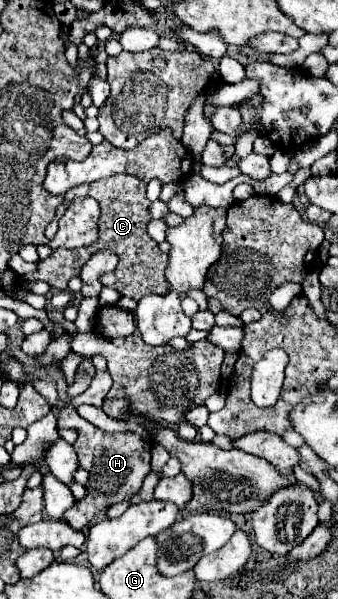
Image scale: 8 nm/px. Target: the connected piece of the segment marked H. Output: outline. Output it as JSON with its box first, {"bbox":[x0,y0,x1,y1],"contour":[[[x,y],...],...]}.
{"bbox":[59,409,151,529],"contour":[[[63,409],[59,413],[59,425],[63,427],[71,427],[77,431],[77,441],[73,443],[75,451],[77,451],[77,463],[81,469],[89,471],[89,483],[85,485],[87,495],[83,499],[79,499],[67,513],[65,513],[65,521],[73,527],[73,529],[83,529],[97,513],[105,511],[107,507],[111,507],[113,503],[121,503],[131,499],[139,489],[143,479],[147,477],[149,469],[149,459],[151,459],[151,443],[147,439],[143,439],[137,433],[107,433],[97,429],[95,425],[87,423],[83,417],[79,417],[77,411],[73,409]]]}

